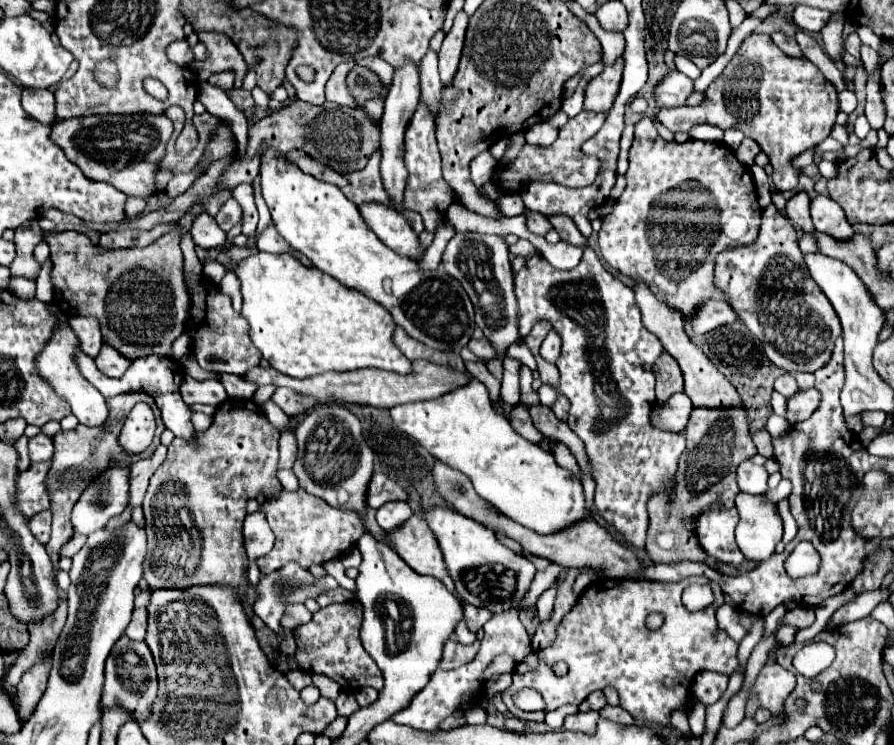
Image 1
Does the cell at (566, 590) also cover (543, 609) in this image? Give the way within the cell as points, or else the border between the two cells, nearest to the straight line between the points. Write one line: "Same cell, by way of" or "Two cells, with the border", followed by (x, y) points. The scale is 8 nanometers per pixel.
Two cells, with the border (549, 617), (550, 613), (552, 612), (557, 595)

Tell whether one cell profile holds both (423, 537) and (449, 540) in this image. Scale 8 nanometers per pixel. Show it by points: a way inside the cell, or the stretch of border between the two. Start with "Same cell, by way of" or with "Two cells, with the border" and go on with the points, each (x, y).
Two cells, with the border (423, 517), (424, 521), (430, 526), (430, 529), (433, 529), (433, 532), (436, 534), (436, 539), (444, 554), (448, 571), (460, 594)

